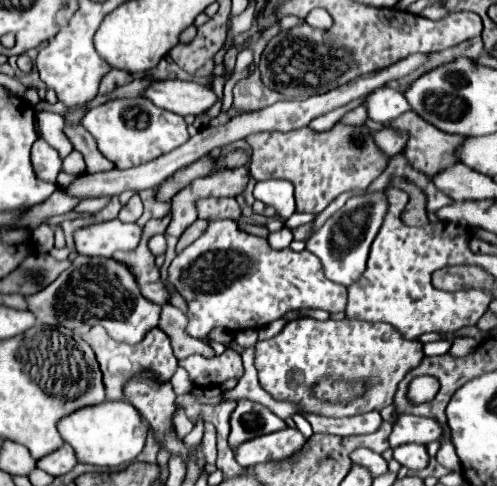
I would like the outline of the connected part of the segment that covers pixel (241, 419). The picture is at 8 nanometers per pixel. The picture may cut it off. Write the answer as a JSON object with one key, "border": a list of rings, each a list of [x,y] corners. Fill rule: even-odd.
{"border":[[[242,398],[242,400],[238,400],[238,406],[232,412],[230,426],[232,426],[232,430],[230,430],[228,444],[232,450],[236,450],[240,444],[244,444],[256,436],[286,428],[286,422],[280,420],[276,414],[272,414],[266,406],[252,402],[248,398]]]}

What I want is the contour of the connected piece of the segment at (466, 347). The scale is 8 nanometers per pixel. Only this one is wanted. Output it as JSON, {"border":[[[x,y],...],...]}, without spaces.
{"border":[[[458,338],[458,340],[454,340],[454,344],[452,344],[452,348],[450,348],[450,356],[454,356],[454,358],[464,358],[464,356],[468,356],[472,350],[476,348],[476,342],[472,340],[472,338]]]}

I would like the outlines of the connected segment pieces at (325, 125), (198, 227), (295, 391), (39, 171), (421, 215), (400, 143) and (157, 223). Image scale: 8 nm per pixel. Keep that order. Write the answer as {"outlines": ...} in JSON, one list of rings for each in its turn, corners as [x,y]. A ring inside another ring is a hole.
{"outlines":[[[[366,98],[352,100],[352,102],[350,102],[350,104],[346,104],[346,106],[340,106],[340,108],[336,108],[336,110],[332,110],[332,112],[326,112],[326,114],[318,116],[316,120],[312,120],[310,128],[312,128],[312,130],[316,130],[316,132],[324,132],[324,130],[332,128],[332,126],[336,124],[336,120],[340,120],[340,118],[342,118],[346,112],[350,112],[350,110],[358,108],[358,106],[360,106],[364,100],[366,100]]],[[[196,220],[194,224],[190,224],[186,230],[184,230],[184,234],[180,236],[180,240],[178,240],[178,246],[176,246],[176,254],[180,254],[190,242],[194,242],[196,240],[196,236],[200,236],[204,230],[206,230],[206,220]]],[[[300,318],[288,322],[280,334],[270,340],[256,344],[256,370],[262,388],[276,400],[288,400],[298,406],[304,414],[316,416],[356,416],[362,412],[382,410],[392,404],[400,380],[420,364],[424,358],[422,342],[410,342],[400,332],[384,322],[364,320],[314,320]],[[322,376],[334,376],[336,380],[372,380],[370,390],[350,404],[328,404],[312,398],[312,384]]],[[[38,138],[32,146],[32,166],[40,180],[56,182],[58,174],[62,172],[62,158],[58,150],[54,150],[46,140]]],[[[394,178],[392,186],[396,188],[402,188],[404,192],[410,194],[410,202],[402,214],[402,220],[404,224],[410,224],[410,226],[420,226],[424,222],[428,222],[428,216],[426,216],[426,196],[416,188],[416,184],[412,184],[410,180],[404,180],[404,178]]],[[[384,128],[380,132],[374,132],[374,140],[380,146],[380,150],[392,158],[406,146],[408,132],[400,132],[398,128]]],[[[164,216],[164,218],[160,218],[160,220],[150,220],[150,222],[144,226],[142,238],[150,238],[150,236],[154,236],[154,234],[158,234],[158,232],[164,232],[164,230],[168,228],[168,222],[170,222],[170,216]]]]}

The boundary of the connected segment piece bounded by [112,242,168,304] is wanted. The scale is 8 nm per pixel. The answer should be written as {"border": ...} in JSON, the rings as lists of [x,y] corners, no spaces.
{"border":[[[142,242],[134,252],[114,252],[112,258],[128,266],[128,270],[134,274],[138,288],[146,300],[152,300],[156,304],[168,302],[168,290],[160,280],[160,272],[154,262],[154,254],[146,246],[146,242]]]}

